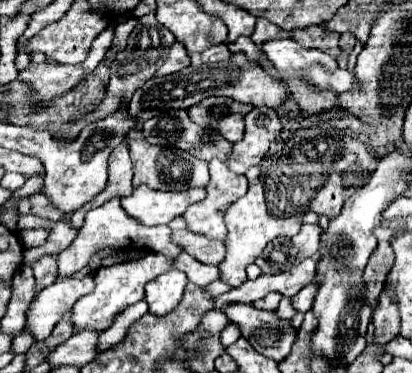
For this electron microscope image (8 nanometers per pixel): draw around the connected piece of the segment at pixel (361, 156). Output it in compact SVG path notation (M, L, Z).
M329 120L303 128L287 142L281 142L261 162L259 182L249 186L247 194L235 200L227 212L227 256L219 264L221 280L233 288L247 280L245 266L253 264L265 246L275 238L293 238L301 228L301 216L317 212L331 218L341 214L345 200L365 182L369 182L377 158L359 136L343 136L341 130L329 128Z

